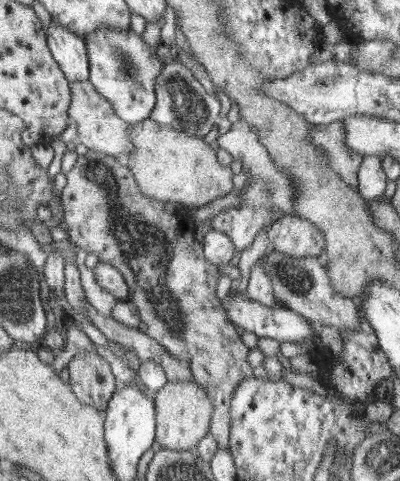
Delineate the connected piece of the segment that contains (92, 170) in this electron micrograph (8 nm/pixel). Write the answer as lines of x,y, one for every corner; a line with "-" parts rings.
85,150
80,152
78,161
66,173
67,183
62,190
62,197
68,234
82,252
96,254
98,263
114,265
125,276
131,288
130,301
135,303
143,319
139,329
166,347
170,357
175,356
186,363
193,372
194,382
208,390
216,409
211,433
216,436
220,449
231,451
232,398
238,386
246,379
254,379
255,375
248,363
251,349
242,343
236,325
216,293
220,271
207,261
204,245
194,239
195,222
184,206
175,202
162,203
161,200
148,197
133,180
126,180
128,175
124,175
124,180
114,179
114,173
112,179
94,179
101,167
128,169
122,161
103,158
103,154
96,150

